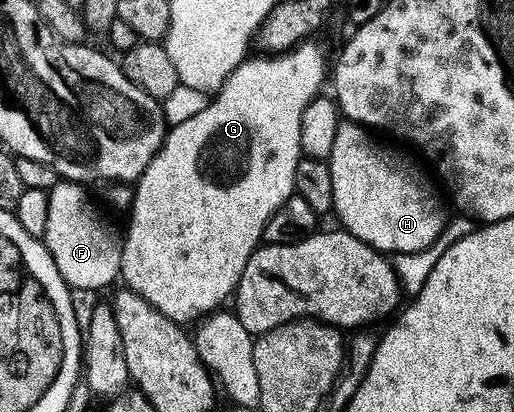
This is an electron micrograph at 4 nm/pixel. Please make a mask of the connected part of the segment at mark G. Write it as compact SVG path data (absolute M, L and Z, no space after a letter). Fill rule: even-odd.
M304 41L299 43L290 51L284 51L277 55L267 55L254 59L248 57L244 59L241 66L229 76L223 83L223 88L214 96L212 103L207 103L196 115L191 115L188 119L183 119L179 124L172 126L168 130L167 138L163 140L163 147L149 161L149 165L143 171L143 175L134 184L135 201L129 208L131 224L127 227L127 240L123 239L122 246L122 272L121 279L130 290L137 292L149 305L153 305L165 317L175 320L176 323L186 324L186 319L198 320L208 313L214 312L216 308L232 298L235 286L239 283L241 273L245 269L245 261L260 246L265 221L277 210L281 204L292 195L295 190L295 174L297 165L301 158L299 146L301 145L301 113L311 100L320 94L323 87L323 78L329 75L329 59L327 55L318 47L315 41Z

